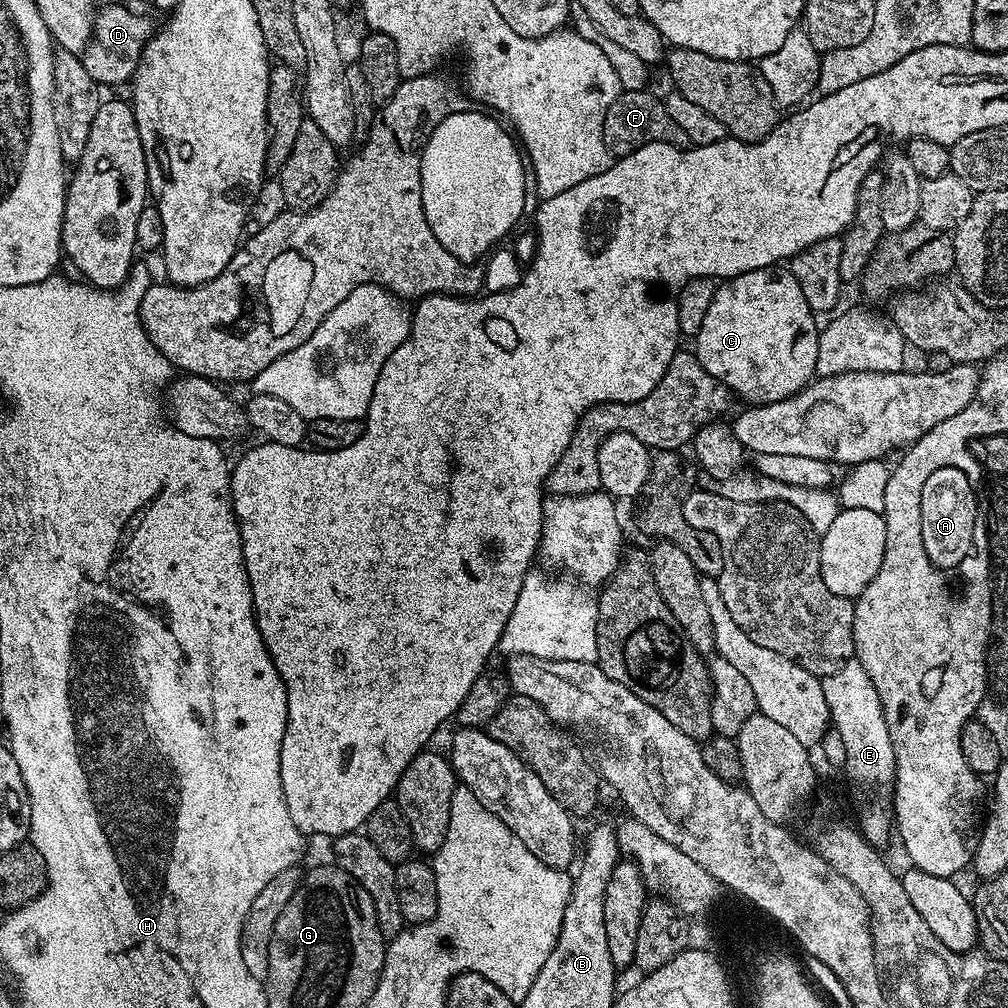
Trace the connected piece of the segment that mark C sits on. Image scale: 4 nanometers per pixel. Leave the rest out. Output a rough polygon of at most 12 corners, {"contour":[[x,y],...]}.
{"contour":[[791,267],[717,287],[694,355],[752,406],[816,376]]}

